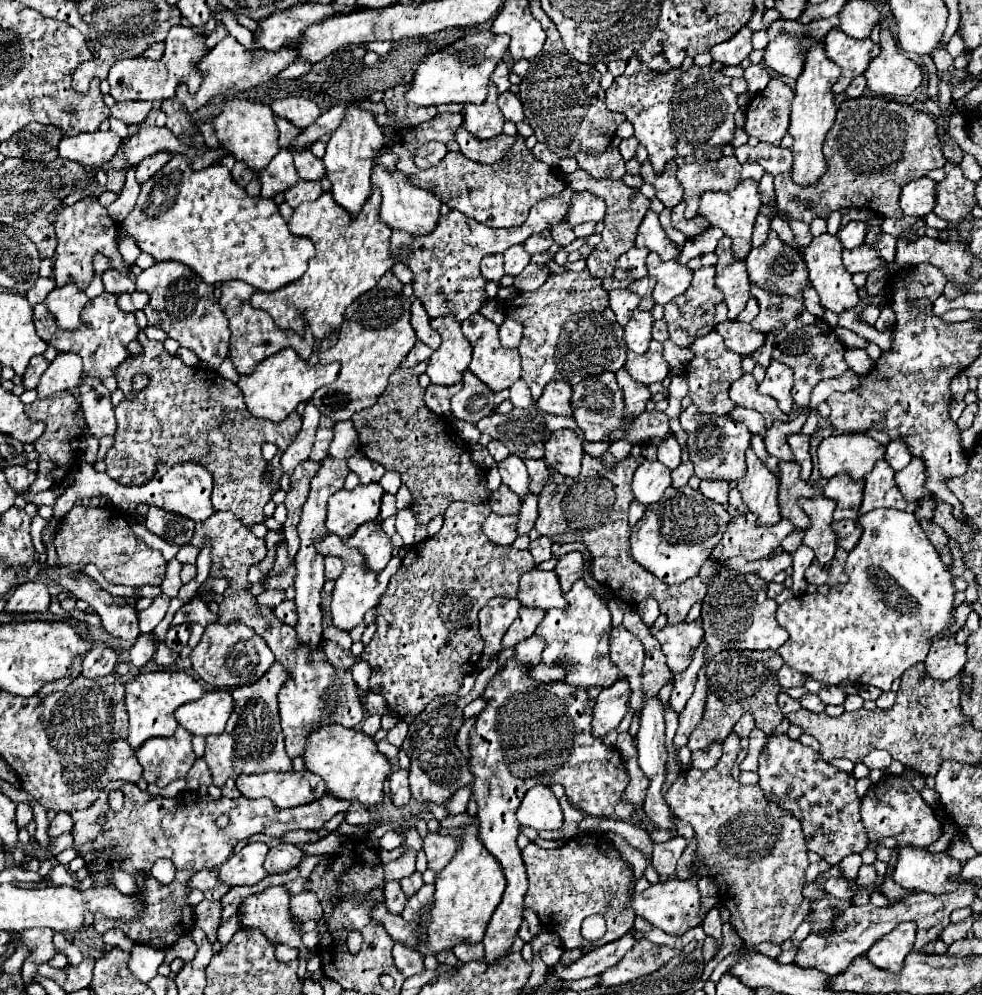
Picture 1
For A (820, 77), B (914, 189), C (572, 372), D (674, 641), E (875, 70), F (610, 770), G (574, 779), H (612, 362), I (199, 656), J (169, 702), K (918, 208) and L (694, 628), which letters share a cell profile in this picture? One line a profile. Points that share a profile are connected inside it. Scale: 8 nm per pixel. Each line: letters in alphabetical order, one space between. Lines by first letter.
A
B K
C H
D L
E
F G
I
J

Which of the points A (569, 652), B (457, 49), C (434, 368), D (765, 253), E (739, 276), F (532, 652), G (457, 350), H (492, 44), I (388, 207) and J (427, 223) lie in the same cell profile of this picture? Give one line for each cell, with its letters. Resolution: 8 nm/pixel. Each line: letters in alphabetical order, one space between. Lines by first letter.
A
B H
C G
D
E
F
I J

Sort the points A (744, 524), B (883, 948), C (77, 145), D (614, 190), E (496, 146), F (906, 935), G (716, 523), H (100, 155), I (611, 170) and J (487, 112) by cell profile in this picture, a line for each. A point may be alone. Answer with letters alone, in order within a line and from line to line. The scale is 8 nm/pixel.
A
B F
C H
D
E
G
I
J

